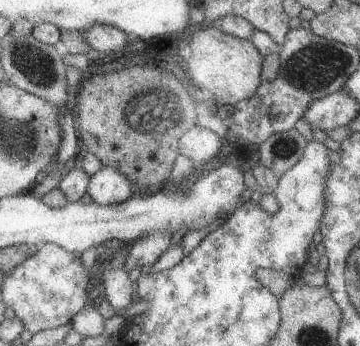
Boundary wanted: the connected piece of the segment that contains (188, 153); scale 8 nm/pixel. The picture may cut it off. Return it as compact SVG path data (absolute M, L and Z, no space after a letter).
M195 123L179 135L177 144L180 154L200 164L216 157L222 141L209 128Z

